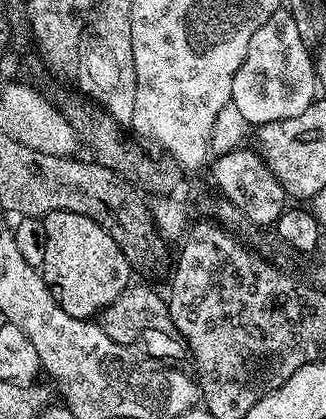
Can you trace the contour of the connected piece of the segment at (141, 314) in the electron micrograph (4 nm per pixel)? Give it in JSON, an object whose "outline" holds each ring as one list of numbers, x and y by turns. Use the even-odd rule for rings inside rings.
{"outline":[[128,286,110,306,101,311,99,325,104,334,115,340,115,344,136,347,141,344,137,342,146,342,152,357,162,360,186,357,187,347,171,320,168,301,162,295,160,298,149,286]]}

